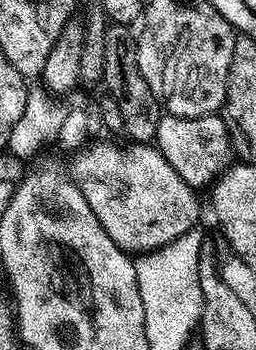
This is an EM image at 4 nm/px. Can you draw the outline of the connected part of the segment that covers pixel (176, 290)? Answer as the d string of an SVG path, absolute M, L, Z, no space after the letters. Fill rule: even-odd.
M202 228L190 229L176 241L140 253L134 258L137 287L141 291L141 303L148 319L160 317L163 321L175 321L178 317L192 317L195 323L203 319L203 292L199 282L199 258L203 255Z

